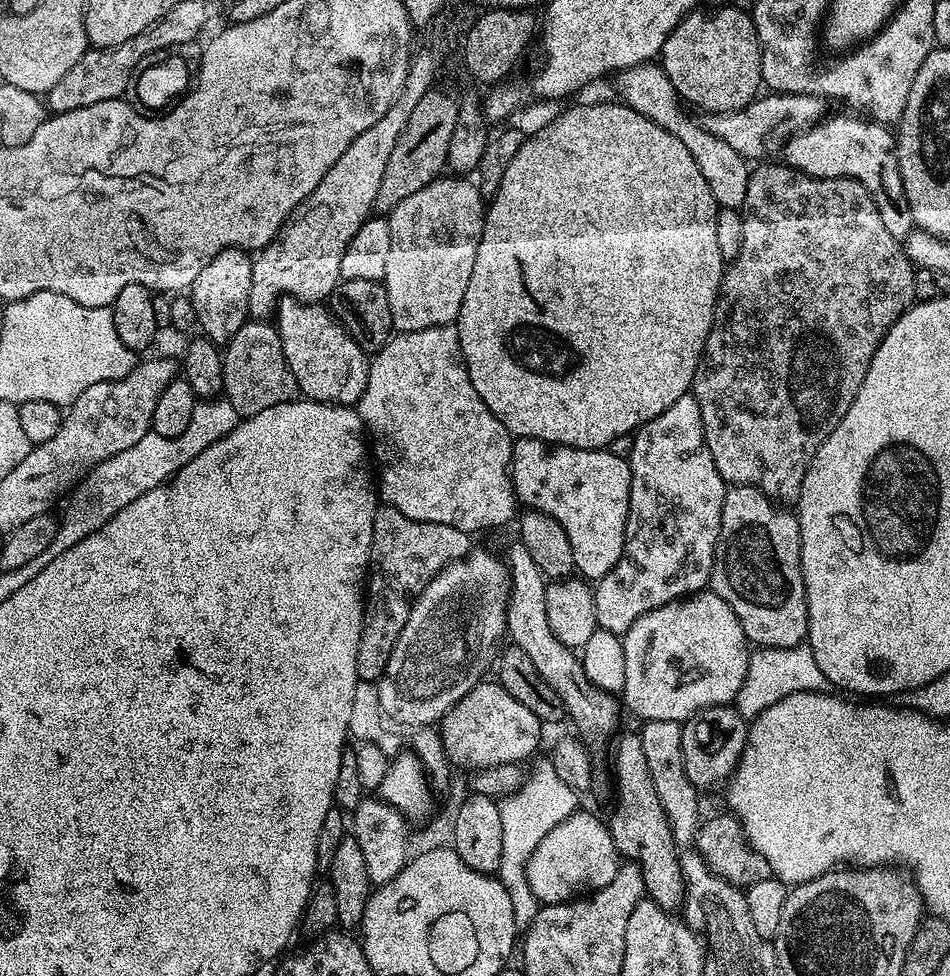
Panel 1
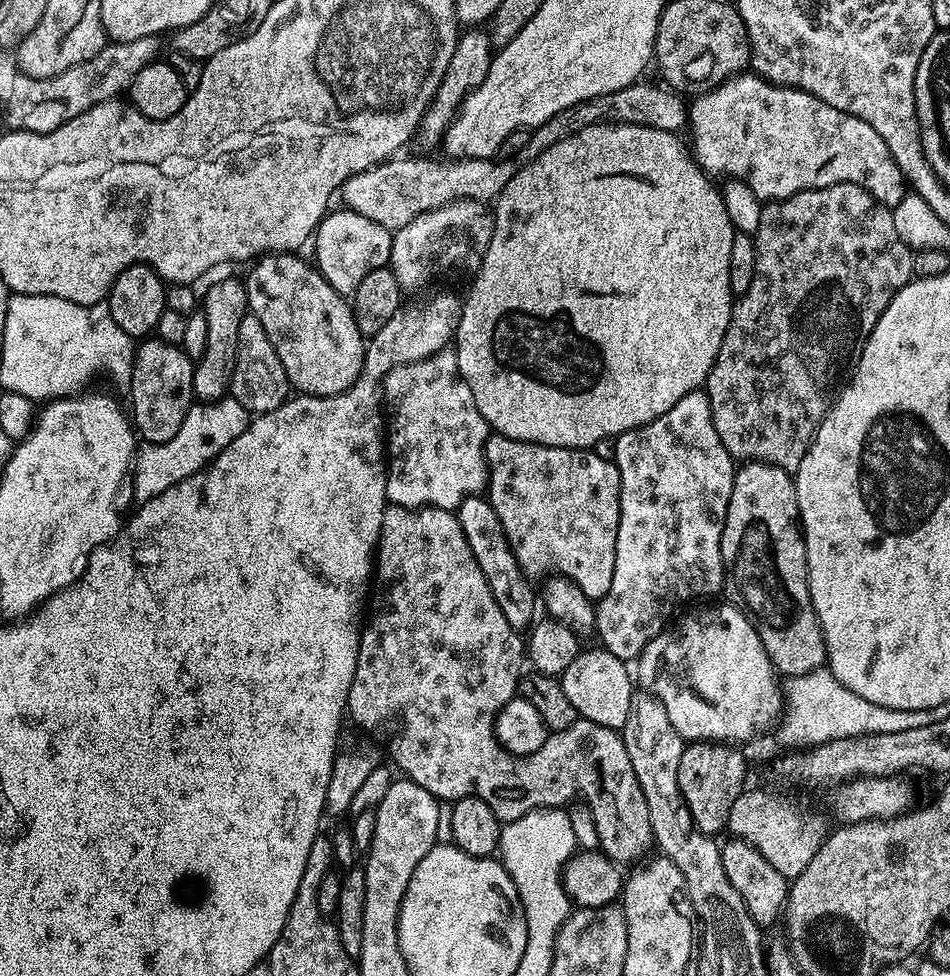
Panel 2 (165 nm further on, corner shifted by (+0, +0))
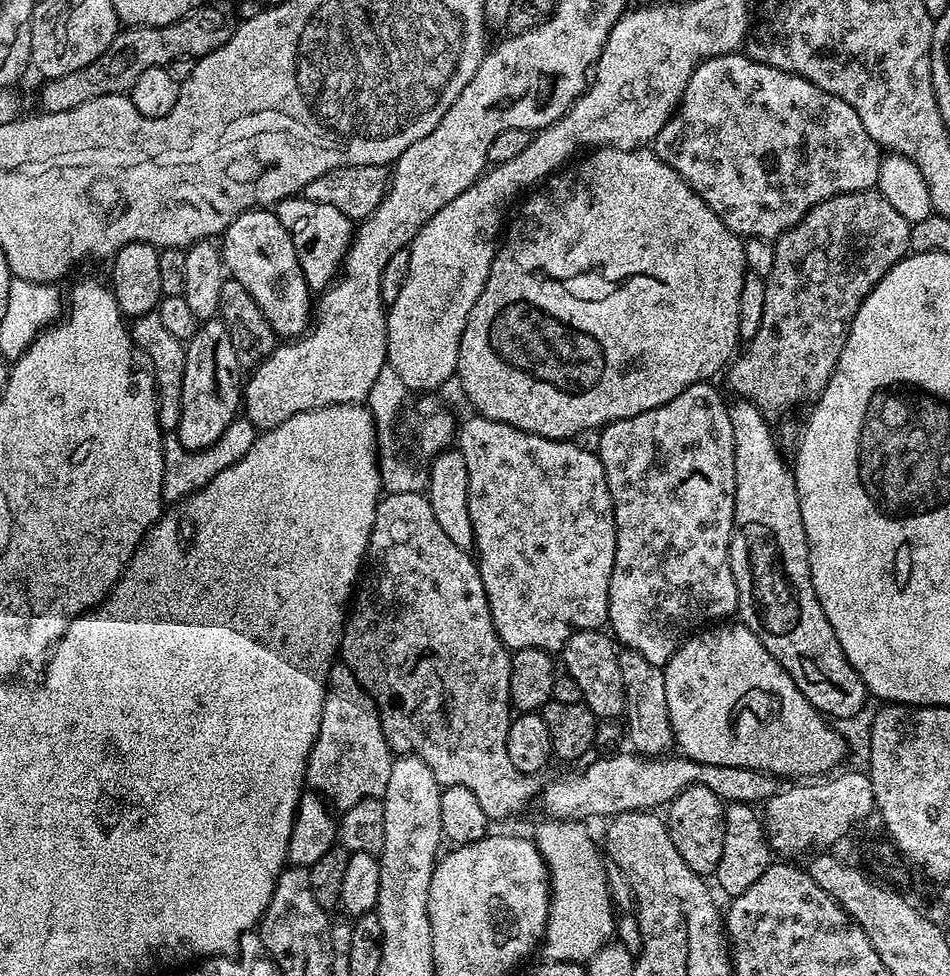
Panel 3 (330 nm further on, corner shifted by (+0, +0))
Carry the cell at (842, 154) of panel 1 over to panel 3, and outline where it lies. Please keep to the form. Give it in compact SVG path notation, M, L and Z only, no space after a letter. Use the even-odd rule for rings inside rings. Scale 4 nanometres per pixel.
M739 51L701 60L690 82L686 82L684 99L681 100L679 109L672 113L666 126L662 126L662 130L656 136L654 151L659 160L673 168L700 195L702 202L706 202L706 206L710 206L710 210L714 210L714 214L722 218L722 222L731 232L741 238L755 238L769 242L775 241L776 237L781 236L787 228L792 228L798 222L802 222L804 215L818 202L828 200L831 196L840 196L844 192L866 192L875 189L882 159L880 145L874 142L874 138L870 138L870 134L866 134L866 126L862 126L862 118L854 114L854 106L814 86L806 78L783 72L769 64L760 64L751 56L741 54Z

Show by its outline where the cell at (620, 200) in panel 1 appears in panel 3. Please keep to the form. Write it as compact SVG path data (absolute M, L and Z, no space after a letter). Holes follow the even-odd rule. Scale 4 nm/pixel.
M601 146L585 156L588 156L585 160L577 159L557 171L550 180L552 189L545 196L530 197L521 206L516 221L507 225L506 235L490 266L486 286L470 310L454 375L460 381L464 400L472 403L479 415L551 440L575 438L582 430L603 429L605 424L634 418L678 398L678 394L690 386L711 381L711 376L720 371L721 375L729 367L740 340L738 298L742 298L742 282L746 275L744 240L731 232L722 218L702 202L700 195L673 168L666 166L666 162L658 159L651 147Z

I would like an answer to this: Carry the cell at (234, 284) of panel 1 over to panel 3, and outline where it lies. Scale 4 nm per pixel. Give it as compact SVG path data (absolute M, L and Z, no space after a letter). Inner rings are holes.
M215 318L211 320L205 320L201 323L200 329L194 334L194 338L190 338L186 342L184 349L184 373L182 374L182 402L180 403L180 421L176 427L174 436L175 439L182 442L184 448L188 448L191 452L200 452L203 448L209 448L214 446L214 442L218 442L218 438L222 438L222 434L226 430L226 426L230 426L232 420L237 419L238 413L242 408L242 369L238 362L238 354L234 354L234 342L230 338L230 330L226 330L226 326L220 319Z

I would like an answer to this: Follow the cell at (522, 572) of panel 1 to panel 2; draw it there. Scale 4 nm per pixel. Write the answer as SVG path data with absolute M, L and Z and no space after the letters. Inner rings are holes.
M483 495L468 496L461 502L460 507L455 509L455 513L460 520L462 534L466 534L466 542L470 542L470 550L478 566L482 566L482 574L490 586L490 594L494 594L494 602L498 602L498 610L506 614L506 622L510 622L512 628L527 629L537 615L535 612L536 604L538 608L538 596L537 593L536 596L532 593L532 588L528 585L531 584L529 577L520 569L520 563L508 545L508 539L492 505Z

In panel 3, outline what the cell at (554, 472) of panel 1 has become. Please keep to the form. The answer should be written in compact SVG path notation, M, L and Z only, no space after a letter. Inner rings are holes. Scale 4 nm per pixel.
M472 414L468 421L458 428L458 450L462 458L466 458L466 470L470 473L468 483L468 509L470 522L474 526L474 559L480 569L482 586L486 590L486 598L490 602L490 614L494 618L494 626L498 638L509 650L517 648L540 648L543 652L556 654L575 632L603 629L608 622L608 595L610 594L610 578L614 570L614 554L616 553L616 519L610 486L606 482L606 470L602 466L599 455L590 450L582 450L571 439L551 440L538 434L530 434L510 426L506 422L494 422L479 414Z

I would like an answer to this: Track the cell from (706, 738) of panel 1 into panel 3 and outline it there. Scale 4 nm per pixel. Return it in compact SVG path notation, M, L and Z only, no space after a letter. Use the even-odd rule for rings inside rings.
M692 784L678 798L674 798L667 805L666 823L670 842L674 842L674 850L682 854L682 862L690 866L699 876L711 877L716 871L718 862L722 858L722 838L724 837L724 809L725 801L701 784Z

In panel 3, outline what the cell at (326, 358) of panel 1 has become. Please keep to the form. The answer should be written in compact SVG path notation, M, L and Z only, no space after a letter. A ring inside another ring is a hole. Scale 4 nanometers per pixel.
M261 206L243 212L222 234L222 255L227 275L246 286L250 298L258 302L258 310L266 314L266 322L275 330L277 337L295 338L303 336L314 320L314 292L309 288L302 274L302 266L298 262L298 254L294 250L292 235L282 226L275 211Z

